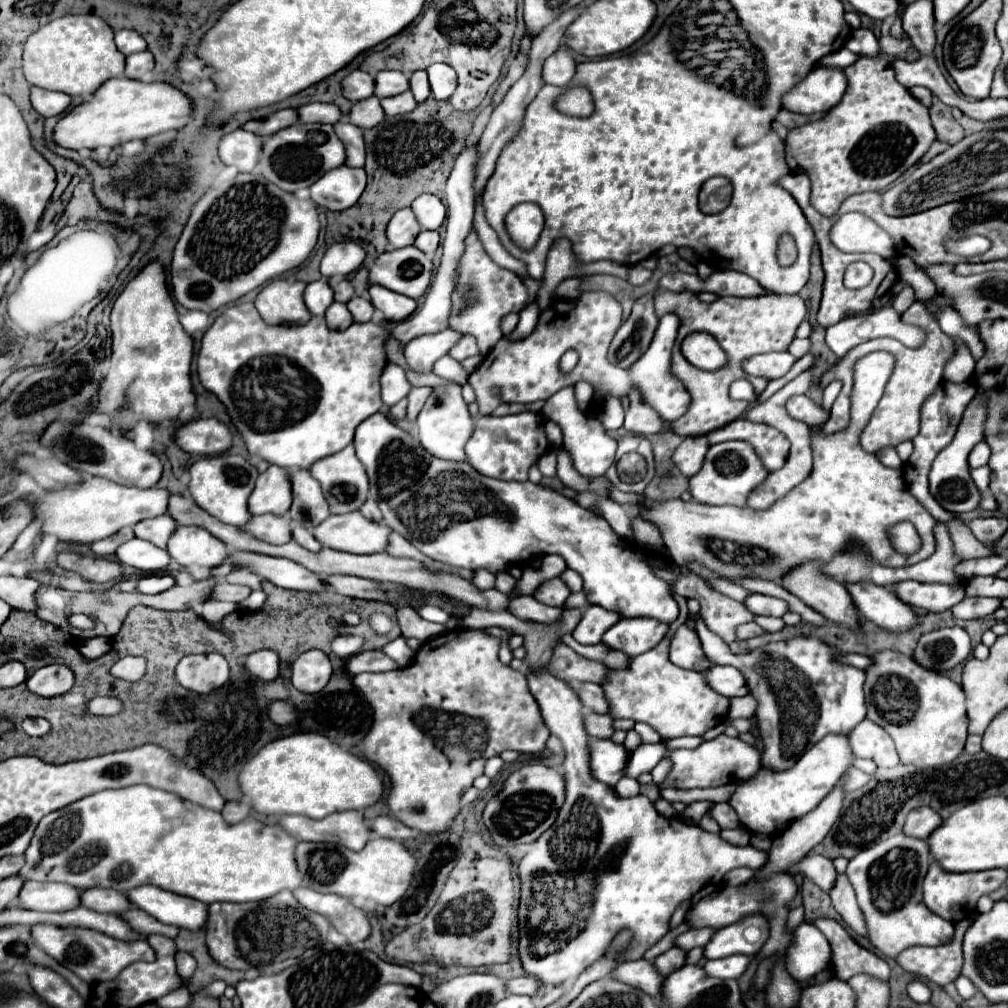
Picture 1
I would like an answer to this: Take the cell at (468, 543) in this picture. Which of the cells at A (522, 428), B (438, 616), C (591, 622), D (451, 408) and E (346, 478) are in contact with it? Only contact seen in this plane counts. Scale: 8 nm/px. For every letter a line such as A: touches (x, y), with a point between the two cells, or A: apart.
A: touches (492, 477)
B: apart
C: touches (606, 609)
D: touches (436, 456)
E: touches (364, 468)

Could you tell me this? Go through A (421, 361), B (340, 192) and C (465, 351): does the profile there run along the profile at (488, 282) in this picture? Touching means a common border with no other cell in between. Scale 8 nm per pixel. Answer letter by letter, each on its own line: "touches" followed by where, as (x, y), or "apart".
A: touches (455, 330)
B: apart
C: touches (474, 338)

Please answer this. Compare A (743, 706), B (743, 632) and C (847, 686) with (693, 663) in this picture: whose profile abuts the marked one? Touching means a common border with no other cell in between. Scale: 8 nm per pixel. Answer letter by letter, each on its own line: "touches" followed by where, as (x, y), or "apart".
A: apart
B: apart
C: touches (702, 648)

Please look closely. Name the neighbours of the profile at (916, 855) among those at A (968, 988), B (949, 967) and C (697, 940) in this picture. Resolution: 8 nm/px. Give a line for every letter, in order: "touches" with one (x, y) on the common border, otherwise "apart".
A: apart
B: touches (929, 945)
C: apart

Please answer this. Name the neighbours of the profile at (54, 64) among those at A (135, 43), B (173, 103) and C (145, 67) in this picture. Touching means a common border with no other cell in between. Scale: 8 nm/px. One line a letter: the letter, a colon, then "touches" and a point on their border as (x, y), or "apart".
A: touches (116, 45)
B: touches (101, 84)
C: touches (125, 65)

